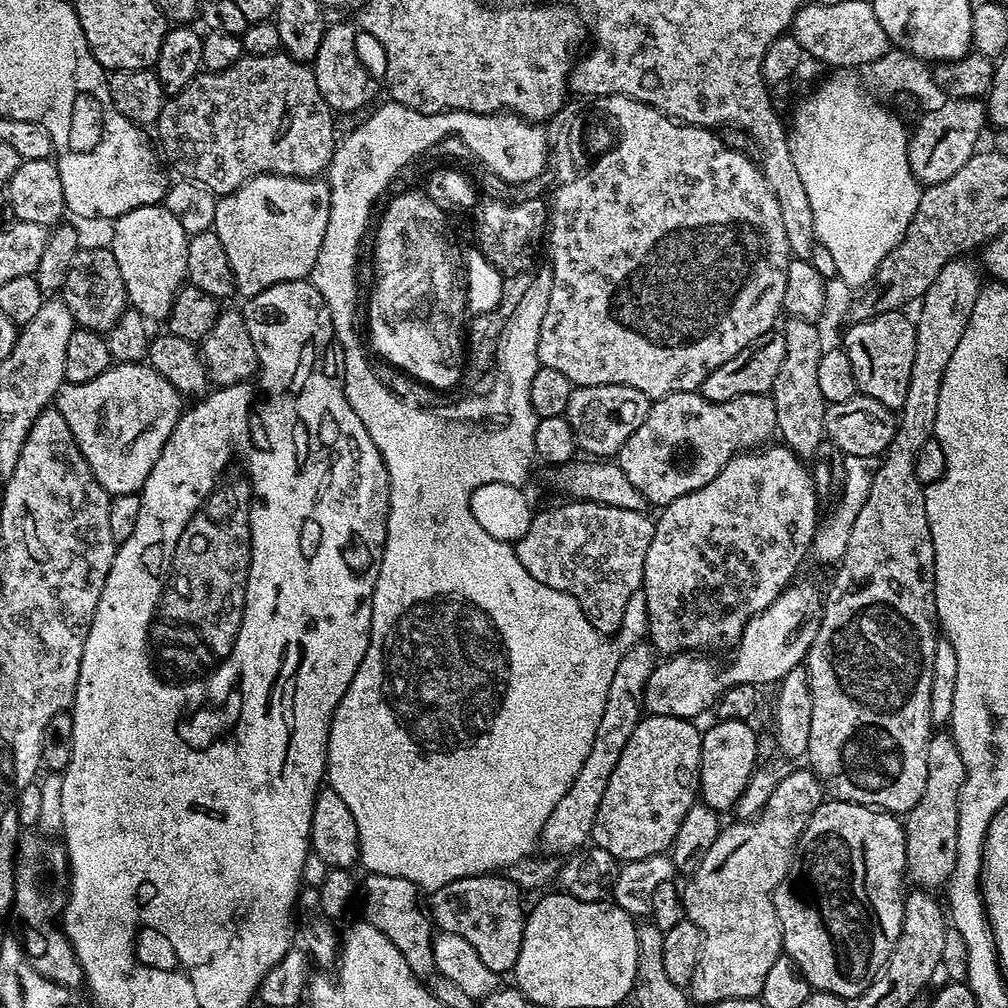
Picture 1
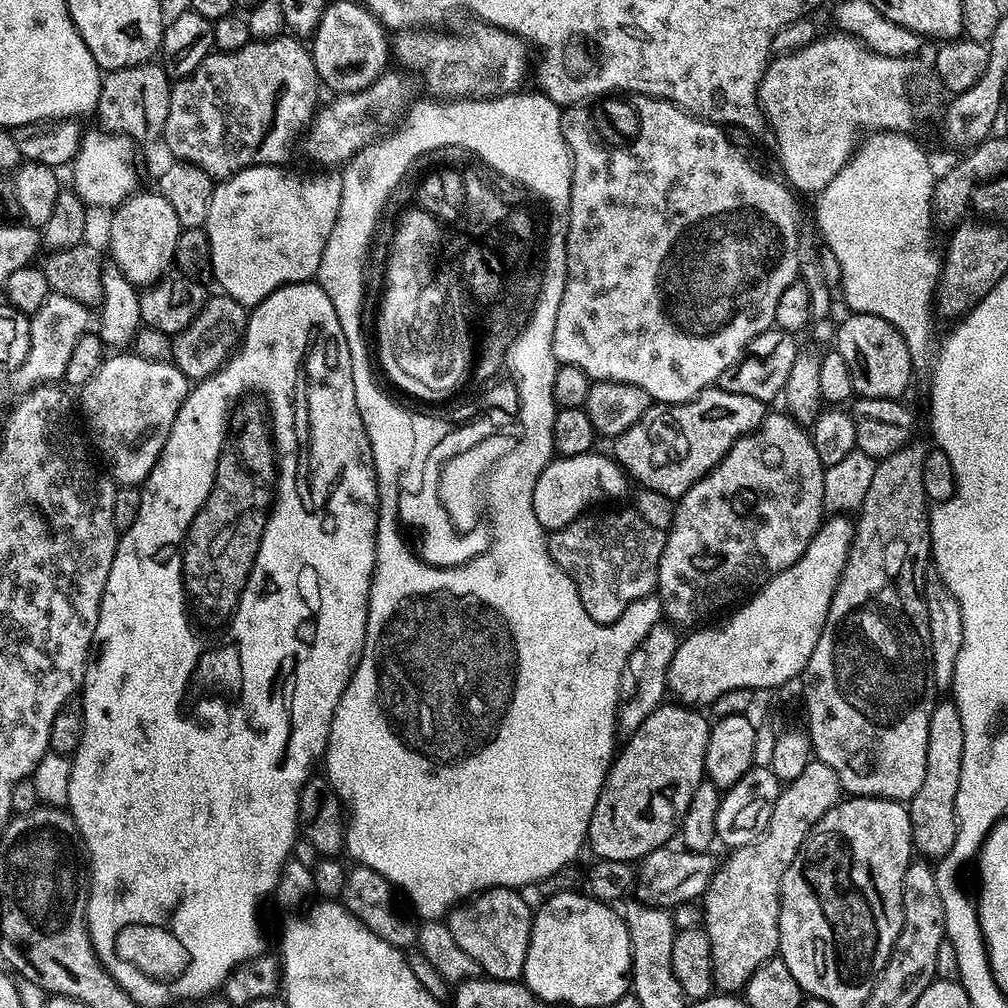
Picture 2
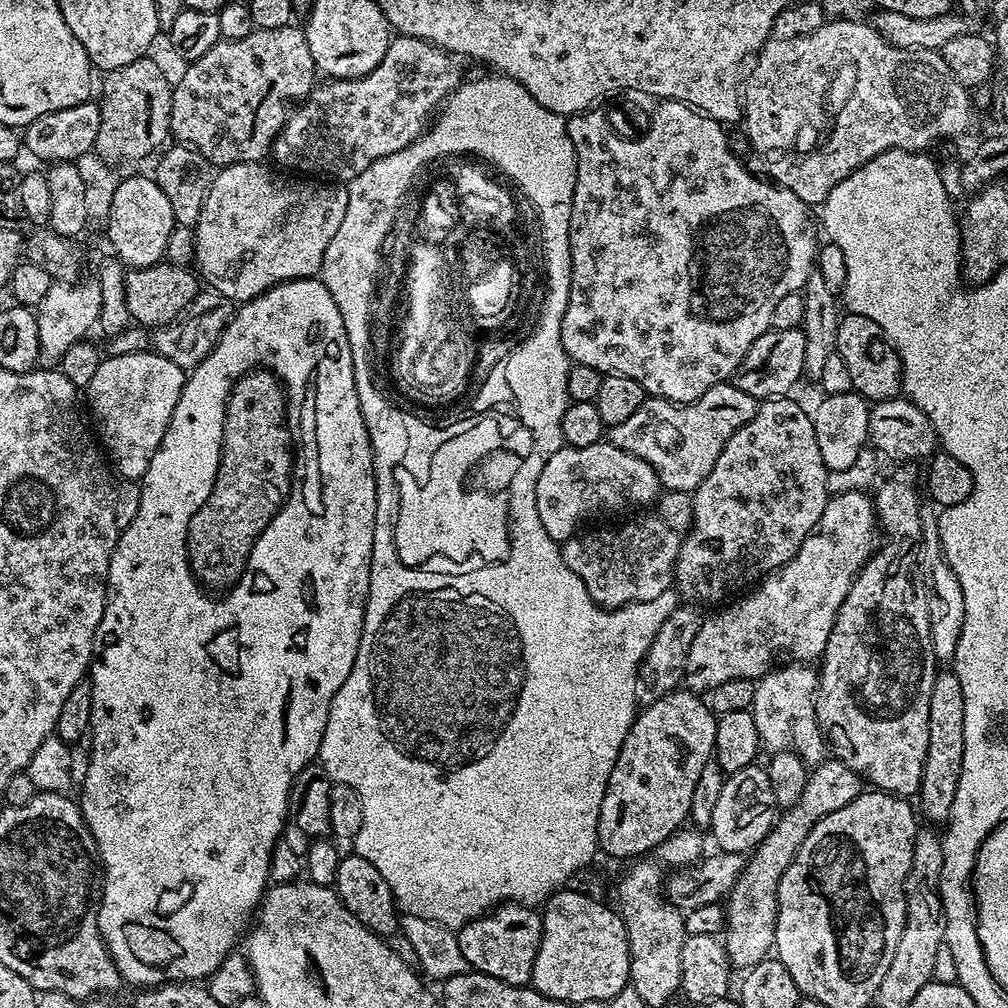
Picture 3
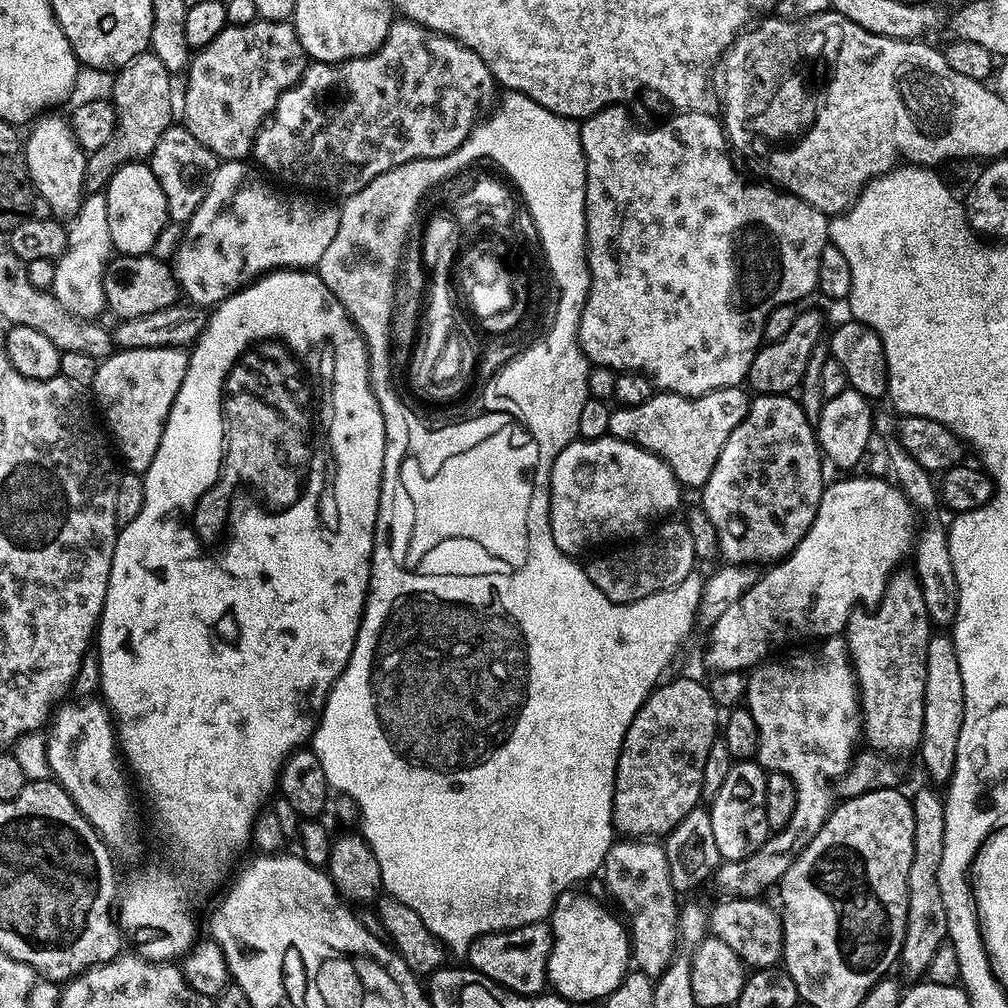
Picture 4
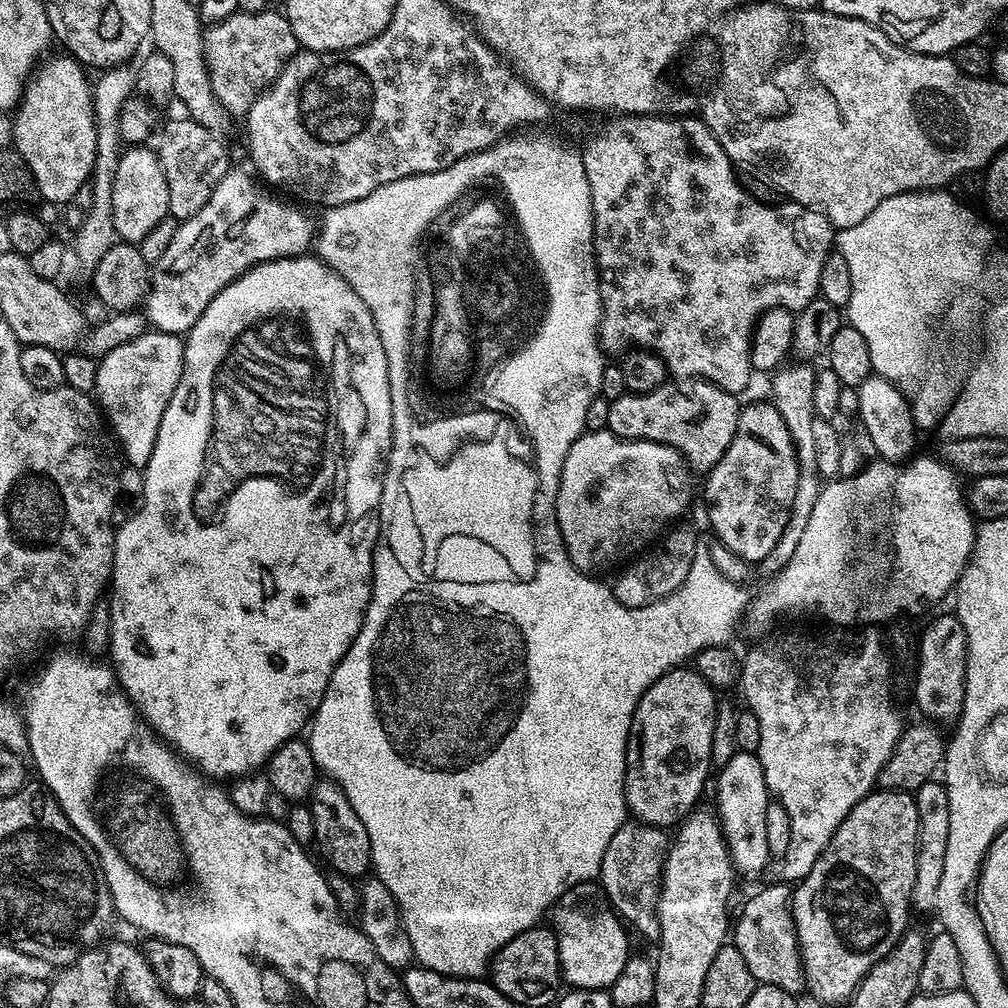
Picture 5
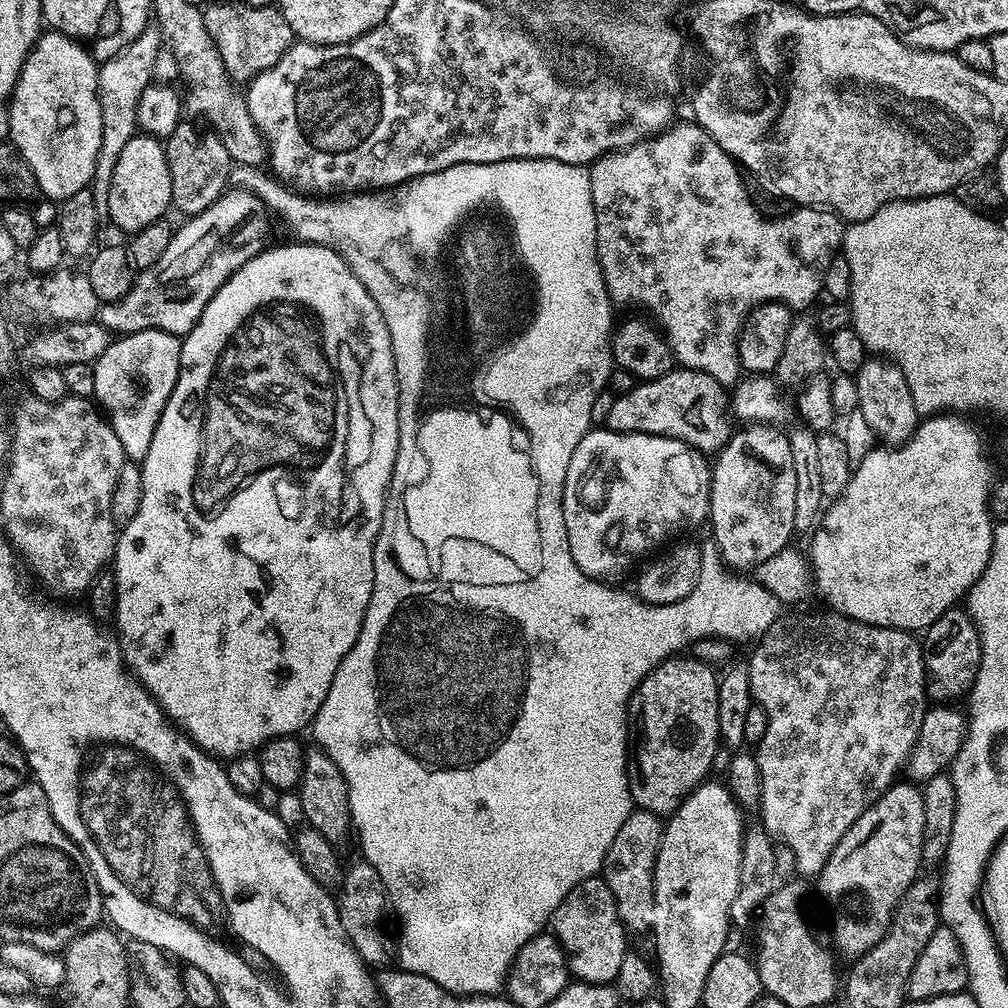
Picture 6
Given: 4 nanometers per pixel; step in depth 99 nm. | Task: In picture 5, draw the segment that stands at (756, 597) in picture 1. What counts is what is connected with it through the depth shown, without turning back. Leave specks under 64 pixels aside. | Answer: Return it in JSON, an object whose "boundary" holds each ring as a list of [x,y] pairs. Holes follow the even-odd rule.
{"boundary":[[[770,402],[764,404],[745,403],[740,410],[738,426],[726,454],[707,473],[708,485],[704,496],[708,499],[708,520],[712,523],[715,539],[721,540],[734,554],[749,562],[758,562],[774,550],[782,530],[786,530],[788,519],[792,517],[794,496],[798,490],[800,464],[796,461],[796,447],[792,435],[782,420],[782,414]]]}

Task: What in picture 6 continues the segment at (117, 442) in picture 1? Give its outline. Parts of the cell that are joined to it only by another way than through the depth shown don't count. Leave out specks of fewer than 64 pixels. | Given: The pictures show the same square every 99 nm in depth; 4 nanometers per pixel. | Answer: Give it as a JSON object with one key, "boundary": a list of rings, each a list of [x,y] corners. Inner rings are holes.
{"boundary":[[[147,328],[141,332],[129,332],[113,339],[112,345],[96,360],[94,400],[106,413],[106,419],[112,425],[114,434],[118,434],[118,442],[122,442],[122,450],[129,460],[143,462],[150,450],[150,442],[154,442],[154,430],[162,418],[162,410],[166,410],[166,402],[170,398],[170,394],[178,382],[181,343],[181,337],[172,336],[157,328]]]}

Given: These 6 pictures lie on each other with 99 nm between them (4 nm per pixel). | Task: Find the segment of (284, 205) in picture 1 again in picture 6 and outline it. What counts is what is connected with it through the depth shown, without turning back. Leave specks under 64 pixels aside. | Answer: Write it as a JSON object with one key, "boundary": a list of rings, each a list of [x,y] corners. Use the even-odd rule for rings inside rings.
{"boundary":[[[228,190],[219,196],[202,214],[189,216],[184,225],[177,227],[172,233],[170,246],[166,246],[166,254],[154,262],[154,266],[143,269],[133,279],[132,289],[122,299],[104,302],[98,313],[99,323],[114,334],[141,332],[147,328],[157,328],[172,336],[185,337],[200,320],[200,315],[214,298],[214,294],[226,281],[246,262],[256,259],[265,251],[268,240],[269,209],[250,190]]]}

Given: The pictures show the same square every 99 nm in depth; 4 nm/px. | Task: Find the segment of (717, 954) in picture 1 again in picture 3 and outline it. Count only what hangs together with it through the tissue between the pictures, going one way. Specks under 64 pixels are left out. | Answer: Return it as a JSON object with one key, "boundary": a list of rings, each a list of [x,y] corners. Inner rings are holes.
{"boundary":[[[835,758],[825,759],[809,771],[800,800],[777,819],[768,837],[747,857],[744,869],[726,897],[722,939],[733,969],[750,969],[773,951],[776,942],[776,891],[782,874],[796,857],[796,850],[802,846],[813,826],[826,818],[826,814],[842,810],[842,806],[854,802],[865,788],[865,781],[859,774],[850,770],[846,762]]]}

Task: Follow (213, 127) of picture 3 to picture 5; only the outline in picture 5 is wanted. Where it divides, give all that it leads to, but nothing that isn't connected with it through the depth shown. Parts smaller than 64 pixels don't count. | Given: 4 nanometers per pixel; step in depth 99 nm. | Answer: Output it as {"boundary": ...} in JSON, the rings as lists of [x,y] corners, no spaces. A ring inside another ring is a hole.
{"boundary":[[[280,10],[258,14],[235,12],[204,32],[204,61],[213,96],[229,117],[247,117],[250,106],[276,83],[284,65],[296,55],[296,35],[288,17]]]}

